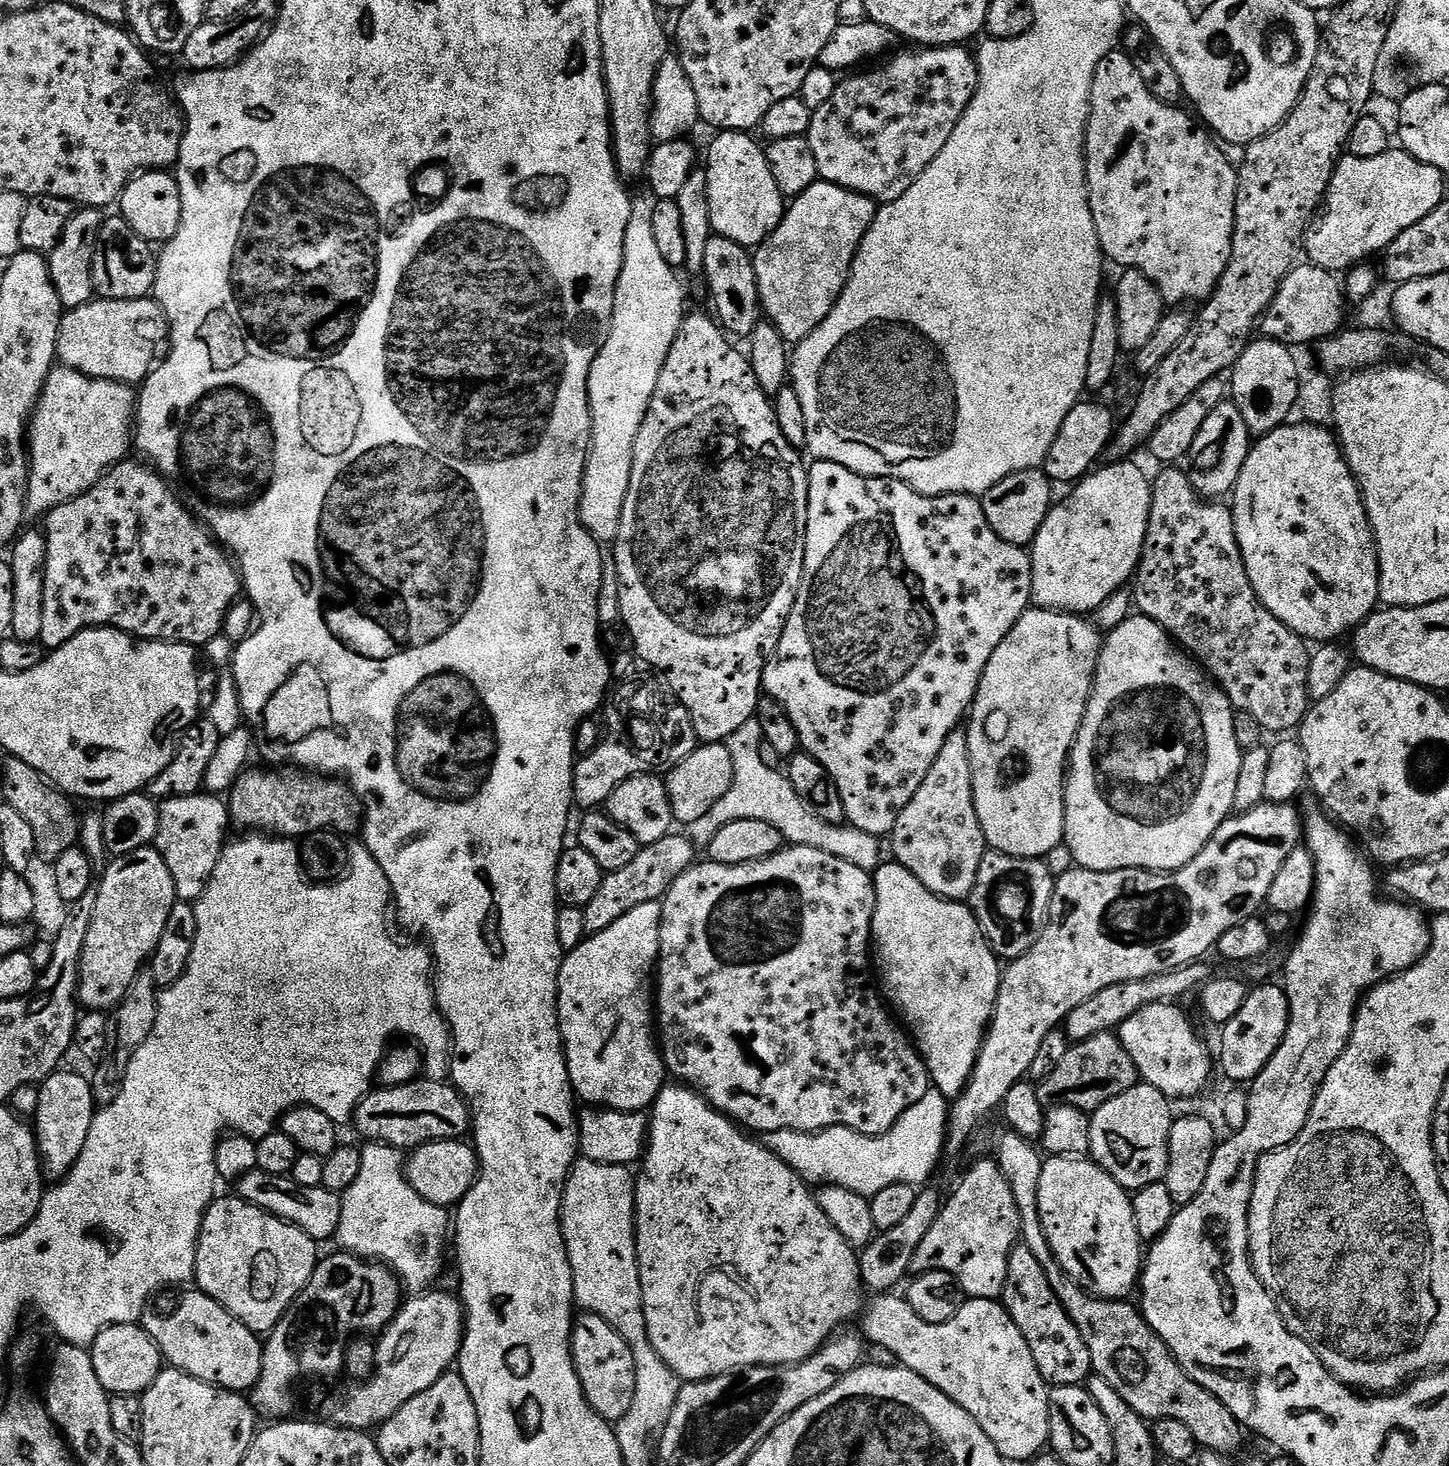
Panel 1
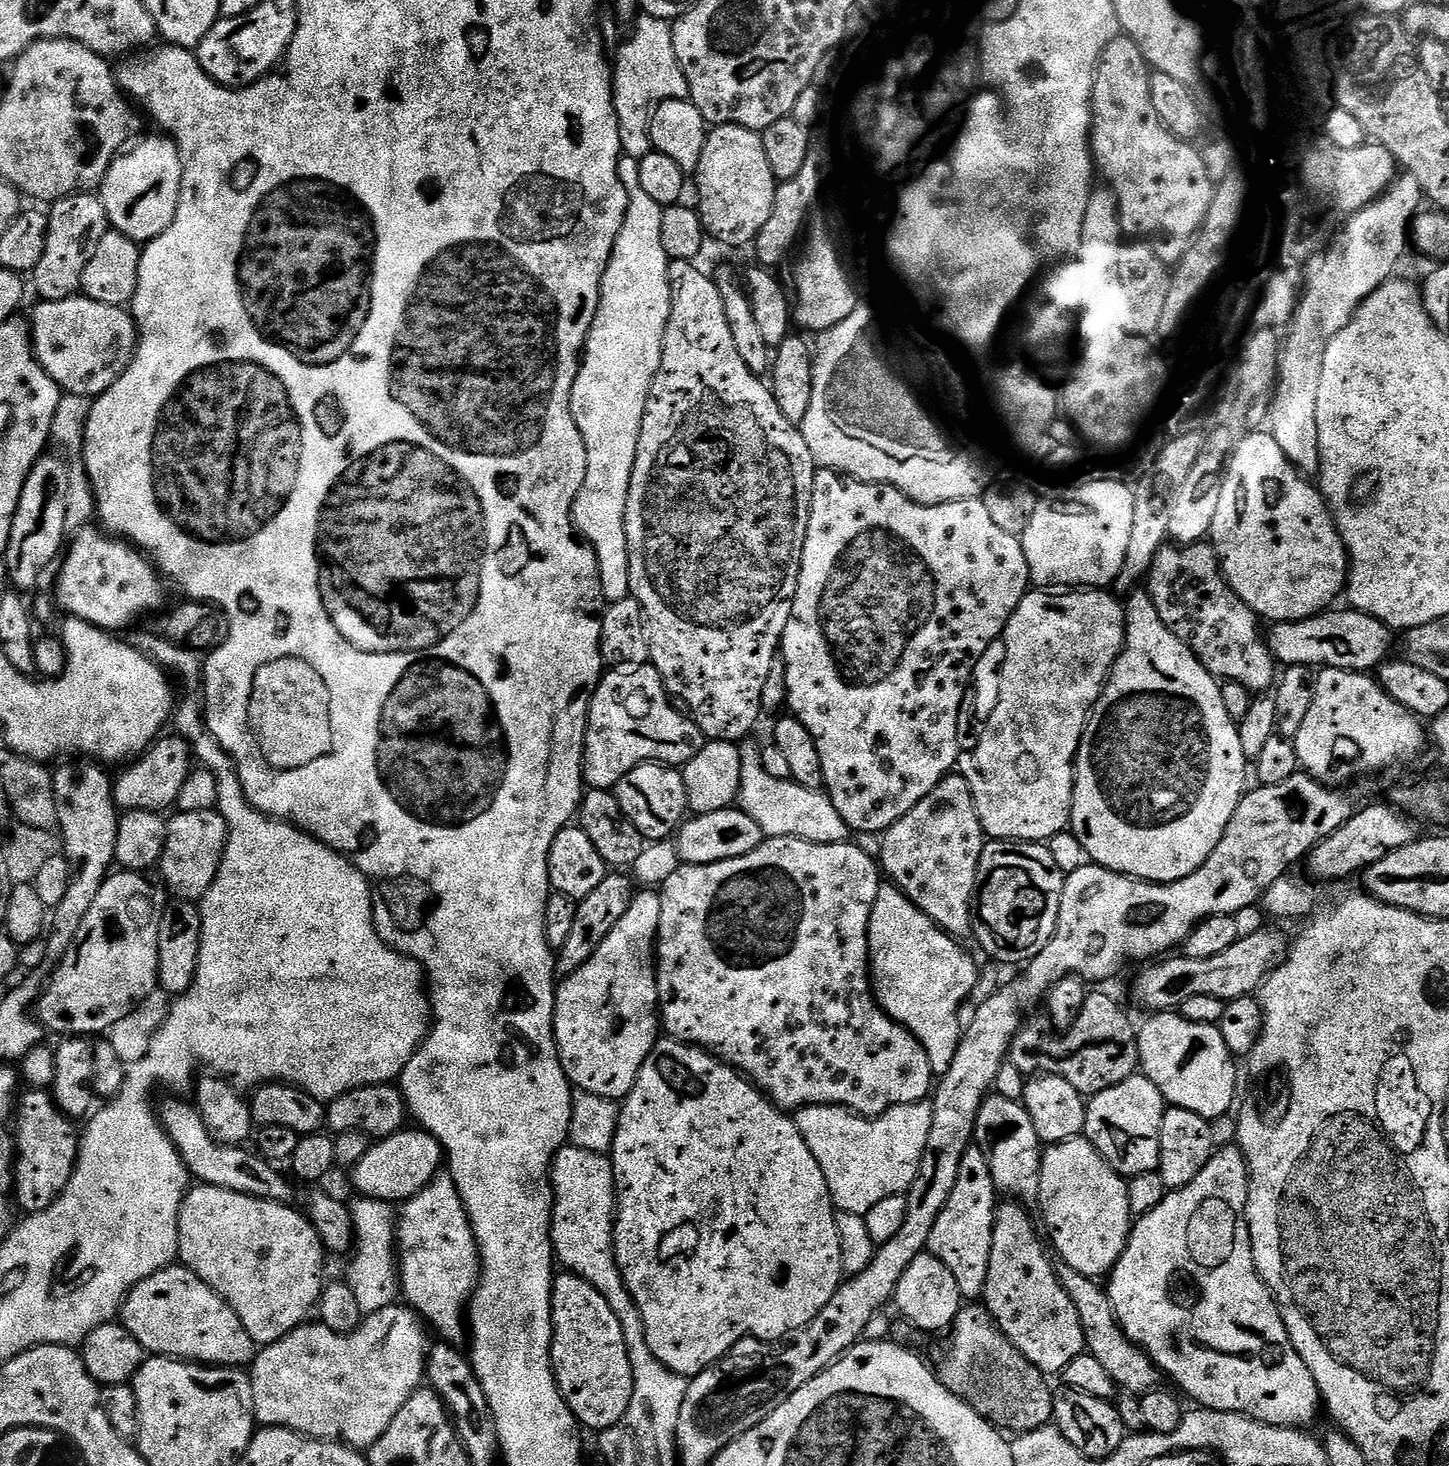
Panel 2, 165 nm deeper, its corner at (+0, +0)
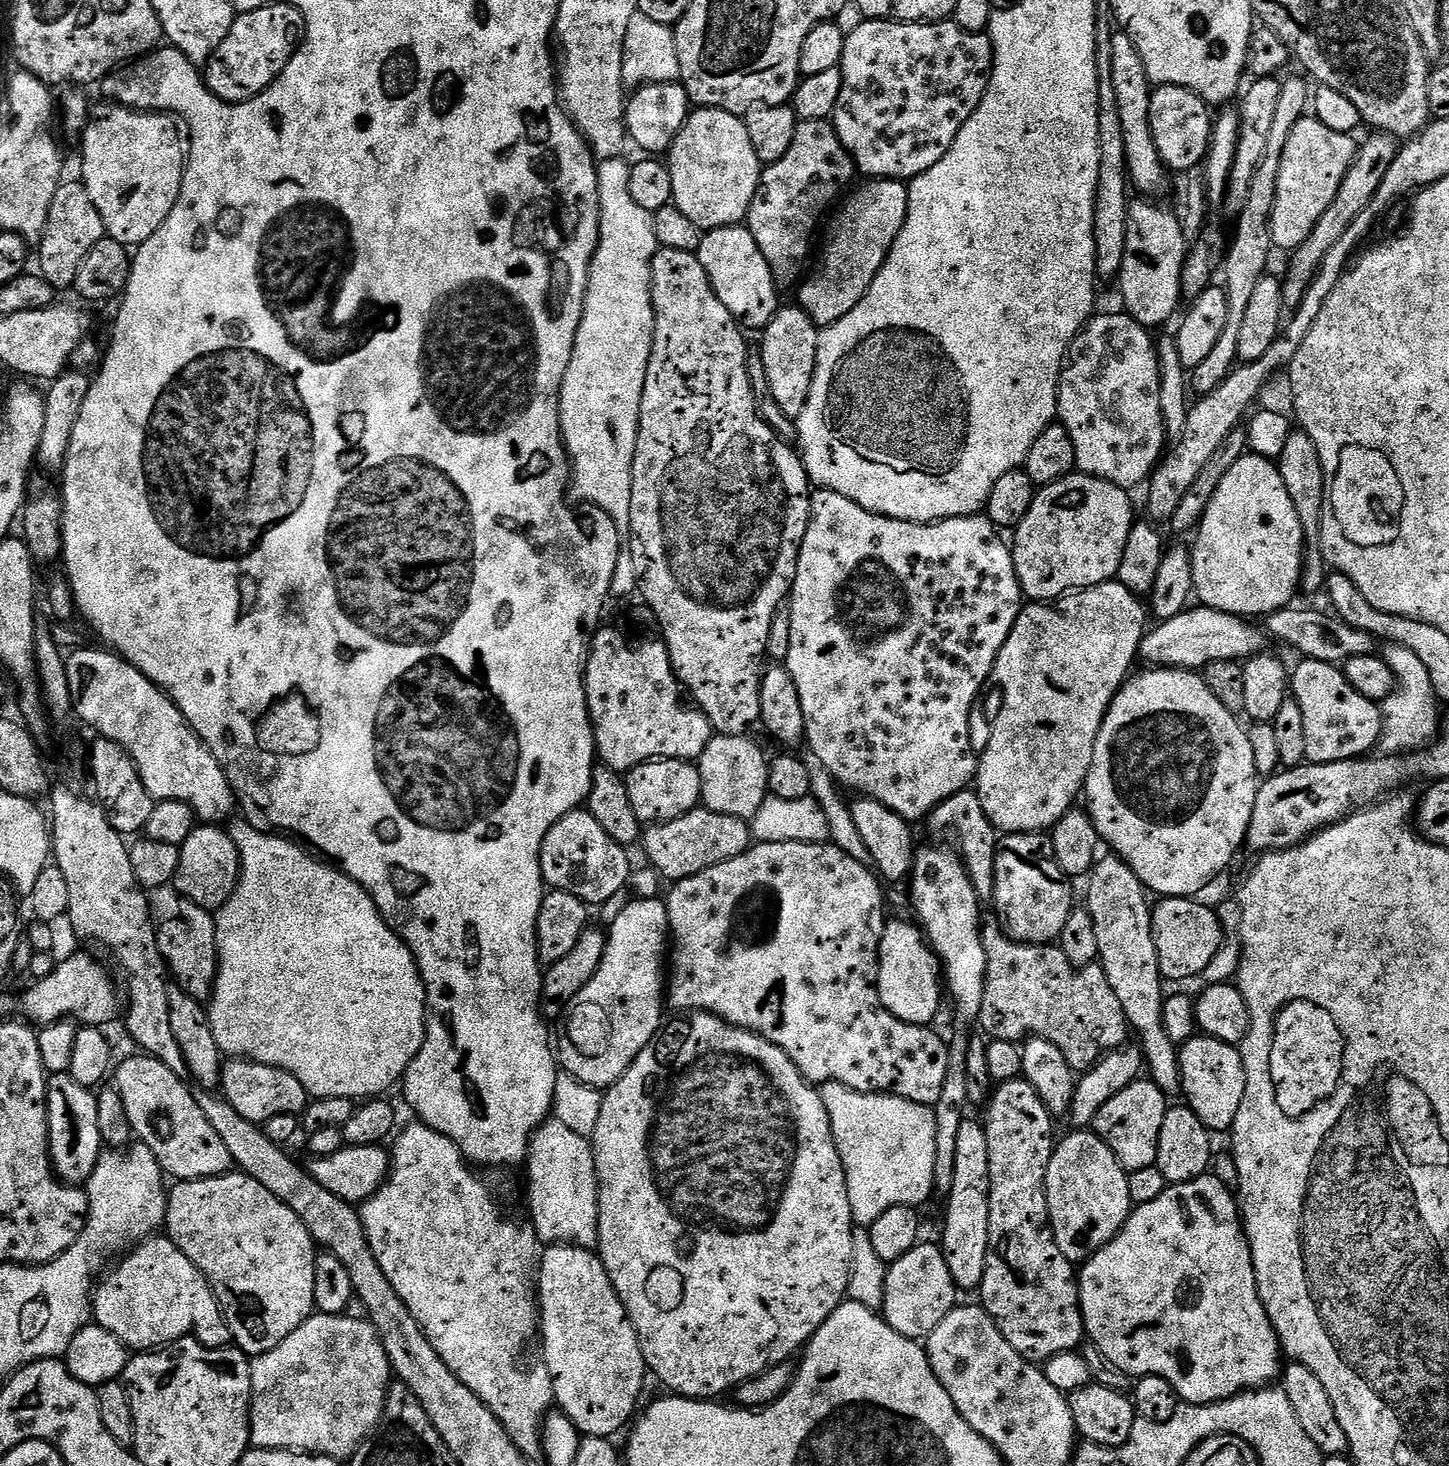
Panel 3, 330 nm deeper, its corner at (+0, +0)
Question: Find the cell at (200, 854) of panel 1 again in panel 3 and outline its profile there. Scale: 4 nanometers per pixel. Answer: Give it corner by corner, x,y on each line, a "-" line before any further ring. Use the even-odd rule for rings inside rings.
198,826
186,838
186,842
180,845
180,857
178,858
178,870
174,888
177,888
185,897
187,903
197,904
199,908
219,910
234,894
234,890
240,881
240,855
238,846
232,841
231,835
220,826

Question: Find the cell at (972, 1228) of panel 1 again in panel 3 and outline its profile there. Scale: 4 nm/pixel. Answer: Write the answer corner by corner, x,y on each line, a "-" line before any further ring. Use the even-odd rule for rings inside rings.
966,1118
962,1130
958,1130
958,1150
954,1150
954,1182
946,1194
948,1209
944,1212
944,1240
942,1247
946,1266
950,1266
950,1278
954,1278
957,1289
979,1289
982,1274
986,1274
986,1246
990,1230
990,1146
986,1130
979,1119

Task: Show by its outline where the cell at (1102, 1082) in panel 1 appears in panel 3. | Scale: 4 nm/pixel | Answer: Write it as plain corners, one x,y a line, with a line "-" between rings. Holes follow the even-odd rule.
993,926
993,928
985,927
983,929
984,936
984,949
986,950
986,990
982,994
982,1010
980,1011
980,1019
978,1021
979,1027
982,1029
985,1037
994,1040
1014,1040
1017,1042
1023,1042
1028,1039
1029,1036
1041,1036
1046,1038
1050,1042
1054,1042
1054,1046
1058,1046
1058,1050
1062,1050
1062,1054
1066,1054
1066,1062
1070,1062
1070,1066
1077,1074
1083,1074
1088,1071
1089,1068
1094,1067
1098,1061
1107,1054
1112,1052
1115,1048
1125,1047
1130,1040
1130,1029
1128,1026
1128,1019
1126,1014
1122,1010
1122,1002
1118,1002
1117,996
1114,995
1114,990
1110,990
1110,982
1106,982
1106,974
1100,969
1099,963
1093,962
1087,964
1084,968
1076,968
1066,958
1064,951
1059,946
1053,946
1051,943
1047,944
1020,944
1017,940
1011,940
1009,936
1004,933
1003,928
999,926
-
1028,976
1040,976
1041,988
1037,992
1028,992

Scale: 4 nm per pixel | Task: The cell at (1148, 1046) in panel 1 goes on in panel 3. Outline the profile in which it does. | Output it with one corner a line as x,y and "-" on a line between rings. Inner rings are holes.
1197,1034
1179,1049
1182,1092
1188,1100
1187,1107
1198,1114
1208,1131
1227,1133
1234,1118
1238,1118
1238,1106
1242,1106
1242,1094
1246,1094
1246,1070
1241,1049
1235,1044
1215,1040
1212,1036

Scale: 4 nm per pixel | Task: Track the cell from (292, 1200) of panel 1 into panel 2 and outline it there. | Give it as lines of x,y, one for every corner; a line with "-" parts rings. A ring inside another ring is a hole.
184,1098
172,1099
176,1100
168,1100
164,1105
159,1105
160,1123
164,1125
165,1132
175,1142
176,1149
179,1150
180,1157
184,1159
184,1165
187,1166
189,1173
199,1183
234,1190
238,1194
246,1194
254,1198
273,1200
279,1204
291,1205
293,1203
292,1199
296,1196
295,1190
292,1189
293,1181
287,1175
284,1177
277,1165
268,1163
263,1156
247,1147
235,1148
214,1142
214,1138
206,1134
206,1126
202,1122
195,1103
188,1101
187,1104
186,1101
180,1100

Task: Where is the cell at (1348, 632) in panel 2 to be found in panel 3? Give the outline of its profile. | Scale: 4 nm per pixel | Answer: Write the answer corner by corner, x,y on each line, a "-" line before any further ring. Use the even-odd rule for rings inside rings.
1192,606
1174,618
1159,621
1155,625
1157,628
1149,627
1140,643
1139,659
1154,668
1185,670
1202,670
1208,664
1223,660
1243,662
1265,651
1265,633
1252,624
1255,623
1251,619
1229,612

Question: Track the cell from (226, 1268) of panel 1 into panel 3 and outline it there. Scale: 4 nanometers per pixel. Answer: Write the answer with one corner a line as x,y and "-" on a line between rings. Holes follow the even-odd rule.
233,1170
205,1180
173,1183
168,1194
166,1235
207,1278
224,1312
228,1329
232,1331
235,1347
241,1348
248,1357
255,1358
274,1350
274,1346
290,1338
290,1334
294,1334
294,1330
313,1315
317,1245
302,1218
298,1218
290,1206
274,1198
262,1182

